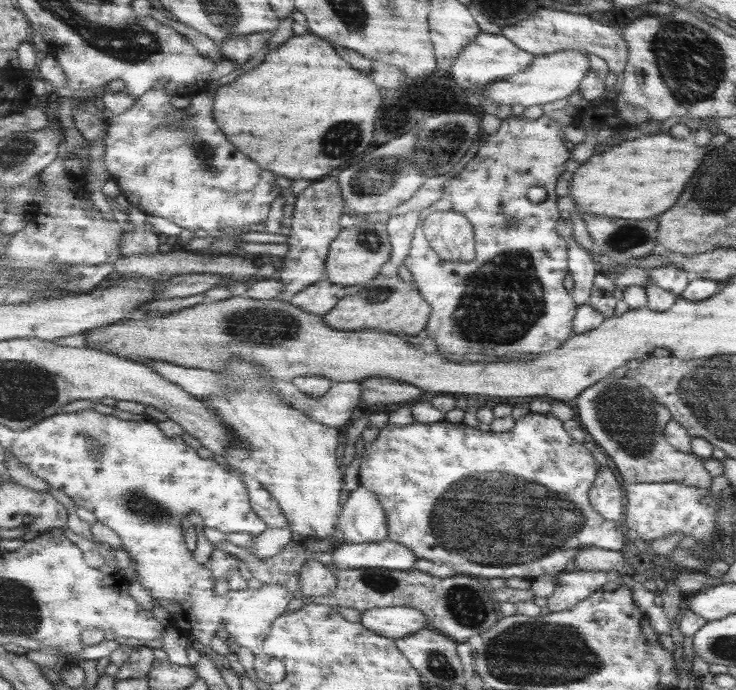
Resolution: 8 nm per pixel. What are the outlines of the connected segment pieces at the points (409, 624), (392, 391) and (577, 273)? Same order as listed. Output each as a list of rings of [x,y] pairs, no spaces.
[[[389,606],[389,608],[371,608],[361,612],[361,620],[367,630],[373,630],[379,636],[387,636],[393,640],[405,638],[409,634],[421,632],[427,628],[427,620],[421,610],[407,606]]]
[[[367,378],[359,384],[363,388],[363,404],[365,406],[405,406],[409,400],[419,400],[423,394],[427,394],[421,388],[415,388],[411,384],[401,384],[391,378]]]
[[[575,240],[569,242],[571,244],[571,276],[575,280],[575,292],[573,298],[577,302],[577,306],[585,306],[591,296],[593,296],[593,288],[595,288],[595,278],[601,274],[601,266],[597,264],[597,260],[589,254],[589,250],[585,250],[581,244],[577,244]]]

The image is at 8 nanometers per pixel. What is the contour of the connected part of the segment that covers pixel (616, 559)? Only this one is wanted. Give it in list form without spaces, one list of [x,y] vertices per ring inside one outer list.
[[[585,548],[581,550],[575,560],[575,570],[585,570],[585,572],[605,572],[605,570],[625,570],[625,574],[633,576],[635,570],[631,564],[625,562],[621,552],[611,552],[611,550],[601,550],[601,548]]]

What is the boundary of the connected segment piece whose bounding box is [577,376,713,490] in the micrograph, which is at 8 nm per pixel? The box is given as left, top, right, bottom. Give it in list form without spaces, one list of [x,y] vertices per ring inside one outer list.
[[[609,376],[597,382],[577,398],[577,412],[583,422],[581,428],[611,456],[623,484],[677,482],[699,490],[711,490],[713,478],[703,468],[705,460],[691,452],[679,452],[667,442],[665,428],[673,422],[673,416],[647,388],[643,388],[643,384],[639,384],[639,380]]]

